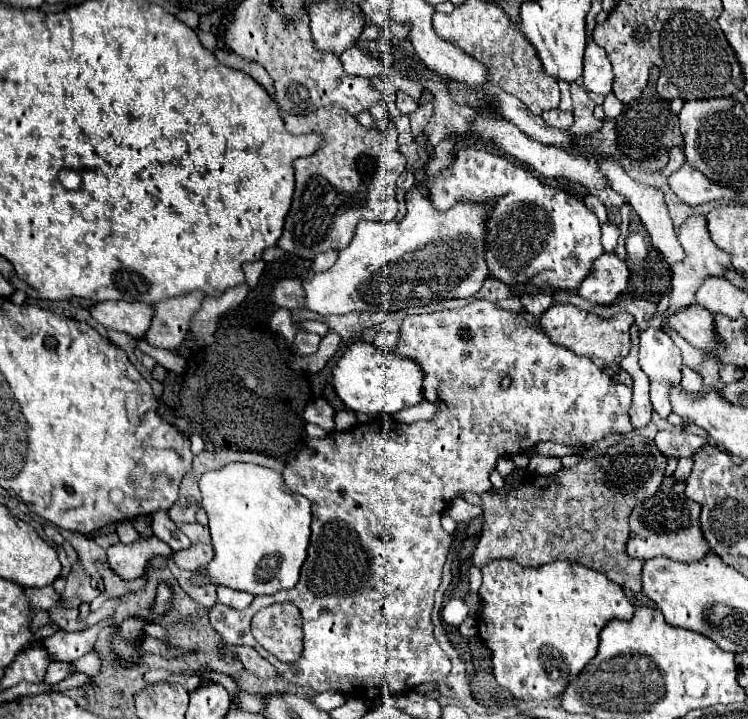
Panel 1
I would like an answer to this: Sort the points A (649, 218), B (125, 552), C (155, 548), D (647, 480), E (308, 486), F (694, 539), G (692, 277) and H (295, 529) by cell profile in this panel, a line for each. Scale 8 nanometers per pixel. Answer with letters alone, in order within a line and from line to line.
A
B C
D
E
F
G
H

